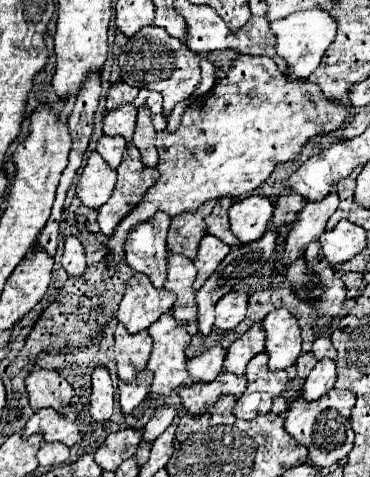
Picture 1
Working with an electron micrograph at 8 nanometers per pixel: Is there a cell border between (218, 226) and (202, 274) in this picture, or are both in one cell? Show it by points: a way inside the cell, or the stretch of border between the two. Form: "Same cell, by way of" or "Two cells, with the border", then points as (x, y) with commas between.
Two cells, with the border (208, 233), (212, 234), (213, 236), (216, 236), (217, 238), (219, 238), (219, 240), (225, 242), (225, 244), (227, 244), (228, 247), (231, 247)

